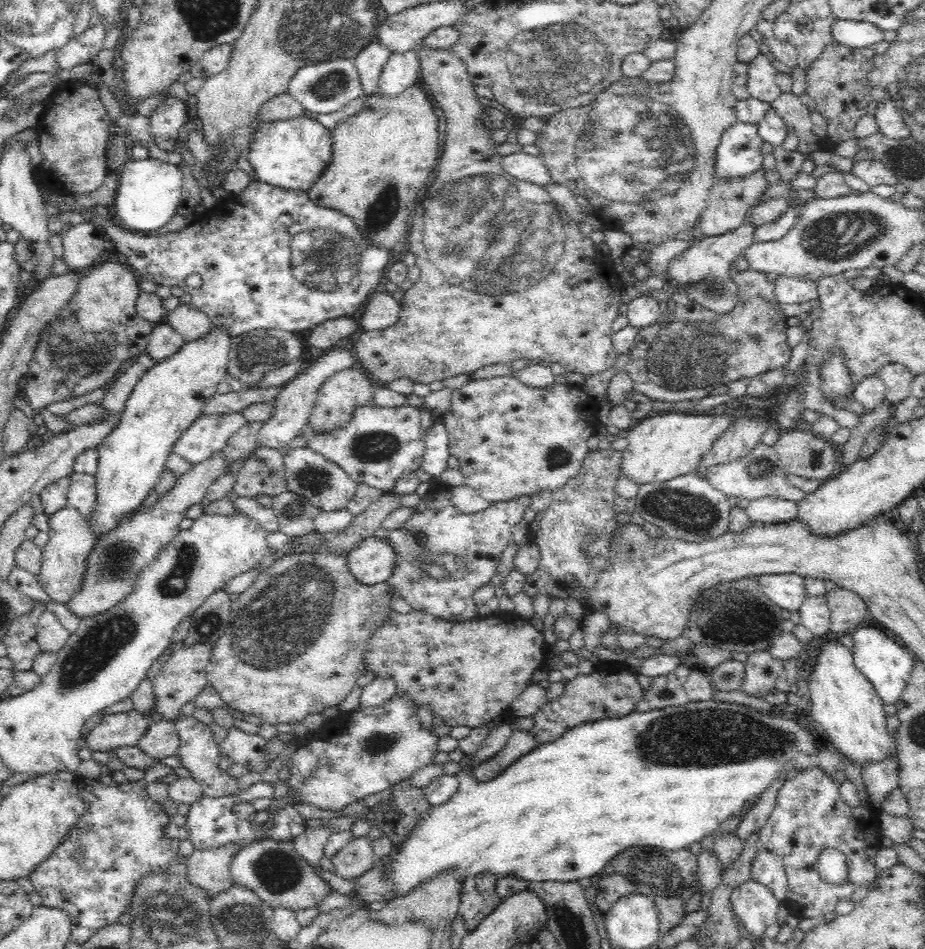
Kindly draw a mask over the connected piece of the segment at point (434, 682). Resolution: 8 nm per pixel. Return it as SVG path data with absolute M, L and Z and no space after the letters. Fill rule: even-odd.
M413 610L410 614L400 614L392 612L390 620L386 620L376 632L372 633L368 638L368 652L364 654L364 663L366 663L367 672L374 672L375 678L391 678L395 680L397 692L406 694L403 700L409 700L412 708L422 708L428 706L435 716L440 716L444 725L450 727L467 726L471 730L477 727L482 727L490 723L494 718L501 717L510 711L510 705L531 681L531 675L536 672L536 669L546 667L546 655L548 648L544 640L544 632L540 632L540 628L534 628L530 624L529 619L520 618L516 614L496 613L489 616L478 617L462 623L453 624L452 621L446 621L442 618L437 618L432 614L424 611Z

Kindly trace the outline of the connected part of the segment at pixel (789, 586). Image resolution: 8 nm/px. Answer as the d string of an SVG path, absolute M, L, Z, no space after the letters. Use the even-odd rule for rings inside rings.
M763 574L757 578L757 584L780 609L797 612L802 607L807 591L805 579L797 574Z

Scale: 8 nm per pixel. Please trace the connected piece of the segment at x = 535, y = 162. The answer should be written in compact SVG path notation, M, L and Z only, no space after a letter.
M516 152L503 156L502 167L506 173L522 183L536 184L537 187L553 183L550 172L536 155Z

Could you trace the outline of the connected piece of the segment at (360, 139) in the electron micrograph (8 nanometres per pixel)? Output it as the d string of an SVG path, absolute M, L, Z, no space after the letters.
M418 84L396 97L376 92L360 112L332 130L332 161L307 192L309 199L349 216L366 245L393 251L404 244L408 216L418 206L414 203L418 192L439 163L438 123L432 104Z

